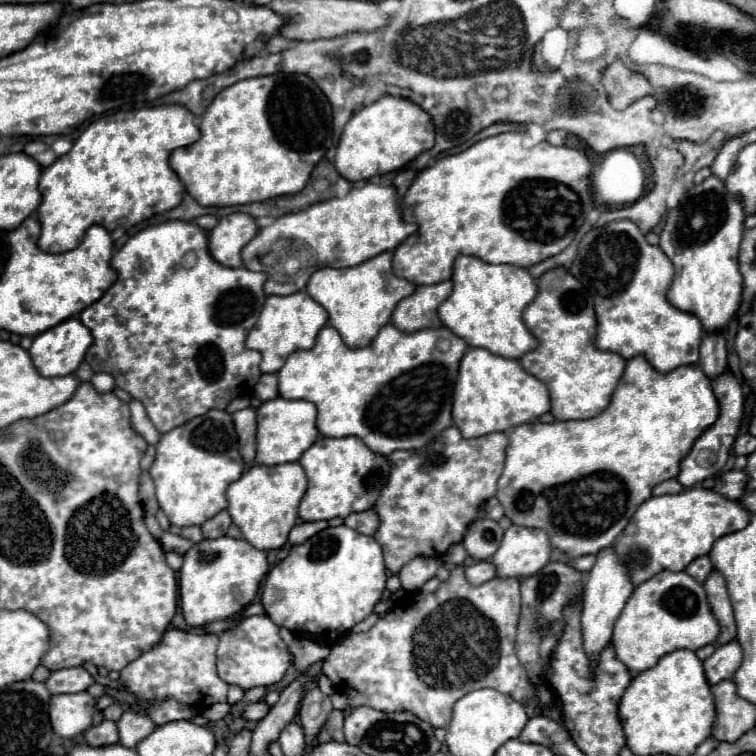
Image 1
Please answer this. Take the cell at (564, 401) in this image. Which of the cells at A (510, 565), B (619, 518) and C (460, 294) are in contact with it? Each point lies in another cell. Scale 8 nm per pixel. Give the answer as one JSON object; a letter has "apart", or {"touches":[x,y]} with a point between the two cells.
{"A":"apart","B":{"touches":[604,408]},"C":{"touches":[526,324]}}

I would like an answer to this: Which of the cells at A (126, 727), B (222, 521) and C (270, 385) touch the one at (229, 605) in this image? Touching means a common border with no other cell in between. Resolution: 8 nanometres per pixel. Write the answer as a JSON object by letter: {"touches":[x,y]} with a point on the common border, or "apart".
{"A":"apart","B":{"touches":[215,537]},"C":"apart"}

